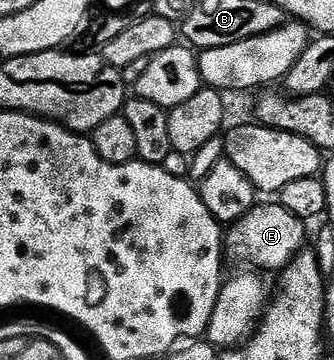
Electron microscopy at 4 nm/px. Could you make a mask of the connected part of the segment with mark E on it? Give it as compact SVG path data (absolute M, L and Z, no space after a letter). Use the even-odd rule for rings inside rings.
M258 203L253 206L243 219L234 221L228 226L225 234L225 255L230 262L238 261L238 266L252 267L257 271L266 271L265 269L274 269L280 271L290 265L297 254L306 248L305 241L306 222L300 221L287 207L280 203L273 205L264 205Z

